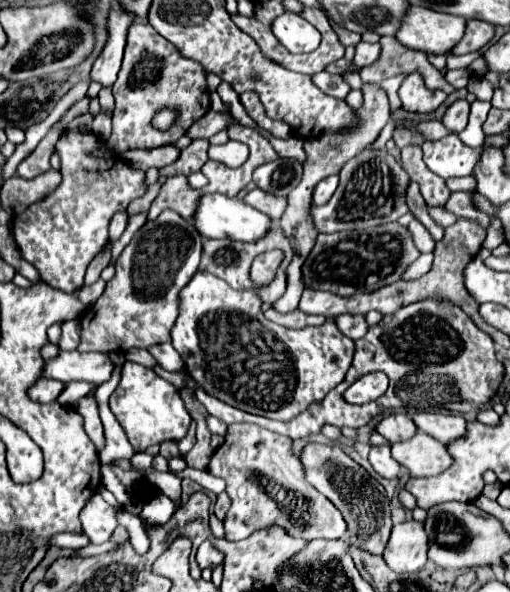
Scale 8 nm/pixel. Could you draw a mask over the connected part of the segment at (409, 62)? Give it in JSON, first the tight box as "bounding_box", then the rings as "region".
{"bounding_box":[361,36,457,94],"region":[[[383,36],[381,38],[381,56],[375,64],[367,66],[361,70],[361,80],[365,84],[379,84],[385,78],[397,76],[397,74],[413,74],[413,72],[421,72],[427,78],[427,88],[429,90],[437,90],[441,88],[443,92],[451,94],[457,88],[451,86],[437,68],[433,68],[427,60],[425,52],[419,50],[411,50],[405,48],[401,44],[397,44],[397,40],[393,36]]]}

